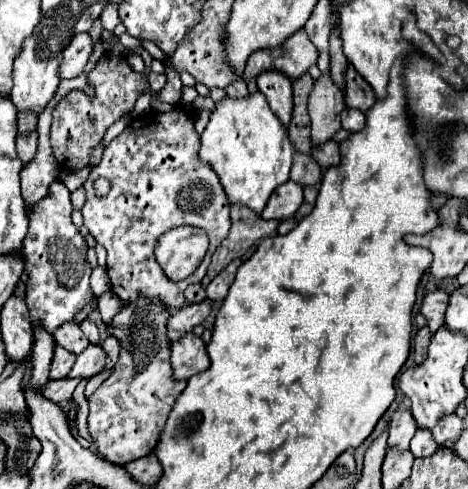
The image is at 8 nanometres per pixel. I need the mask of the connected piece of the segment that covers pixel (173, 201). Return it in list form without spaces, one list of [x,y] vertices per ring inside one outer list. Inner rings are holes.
[[[180,107],[170,113],[152,111],[146,117],[134,119],[124,133],[112,139],[104,149],[100,165],[90,171],[84,183],[84,225],[104,245],[112,291],[124,303],[134,303],[142,295],[146,299],[162,299],[170,309],[180,309],[184,305],[184,289],[202,281],[214,249],[230,231],[230,205],[226,203],[224,189],[216,173],[198,159],[198,147],[200,137],[194,131],[194,119],[188,111]],[[98,177],[110,181],[110,193],[104,199],[98,199],[92,189]],[[182,225],[206,229],[210,247],[190,279],[172,281],[158,267],[154,247],[160,235]]]

